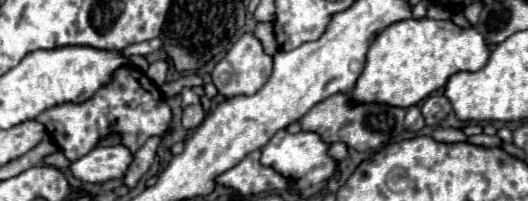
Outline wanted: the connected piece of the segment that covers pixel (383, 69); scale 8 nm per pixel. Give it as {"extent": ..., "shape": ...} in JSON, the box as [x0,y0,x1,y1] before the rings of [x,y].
{"extent":[349,20,489,108],"shape":[[[403,20],[385,28],[367,52],[365,70],[359,82],[349,92],[349,100],[359,106],[363,102],[379,102],[399,108],[419,104],[447,80],[459,72],[477,72],[487,64],[489,48],[483,36],[471,26],[467,30],[453,22],[441,20]]]}

